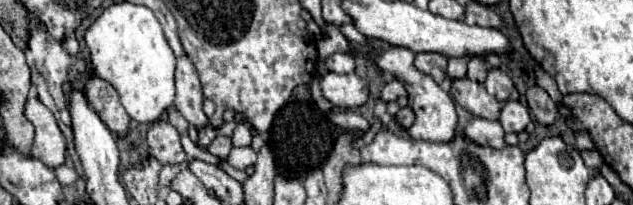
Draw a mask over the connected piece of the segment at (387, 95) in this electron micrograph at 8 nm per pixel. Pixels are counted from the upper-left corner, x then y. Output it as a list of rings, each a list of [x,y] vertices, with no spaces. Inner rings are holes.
[[[394,79],[392,82],[384,85],[381,92],[381,98],[384,102],[396,101],[400,96],[407,97],[408,94],[405,87],[399,81]]]

